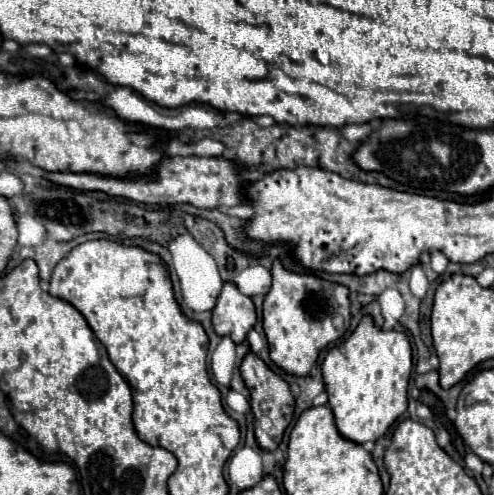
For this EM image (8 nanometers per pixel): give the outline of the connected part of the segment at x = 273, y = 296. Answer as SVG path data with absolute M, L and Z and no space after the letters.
M280 261L272 265L272 287L264 297L262 325L270 345L270 359L288 375L306 377L320 351L340 339L350 327L348 289L320 277L286 271Z

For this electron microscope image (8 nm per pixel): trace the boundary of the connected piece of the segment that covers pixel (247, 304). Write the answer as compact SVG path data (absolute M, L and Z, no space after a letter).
M224 283L222 293L212 311L212 325L220 337L242 343L256 323L256 311L250 297L242 295L234 283Z

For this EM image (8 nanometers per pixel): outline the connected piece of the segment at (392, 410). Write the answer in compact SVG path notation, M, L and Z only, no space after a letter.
M364 317L360 325L354 329L350 339L344 341L342 347L332 347L328 355L322 361L322 375L324 375L324 385L328 393L328 407L334 413L336 427L340 435L352 443L364 445L366 441L376 441L382 437L388 427L406 411L408 407L408 379L412 371L412 349L408 343L406 333L402 331L380 331L372 317Z

